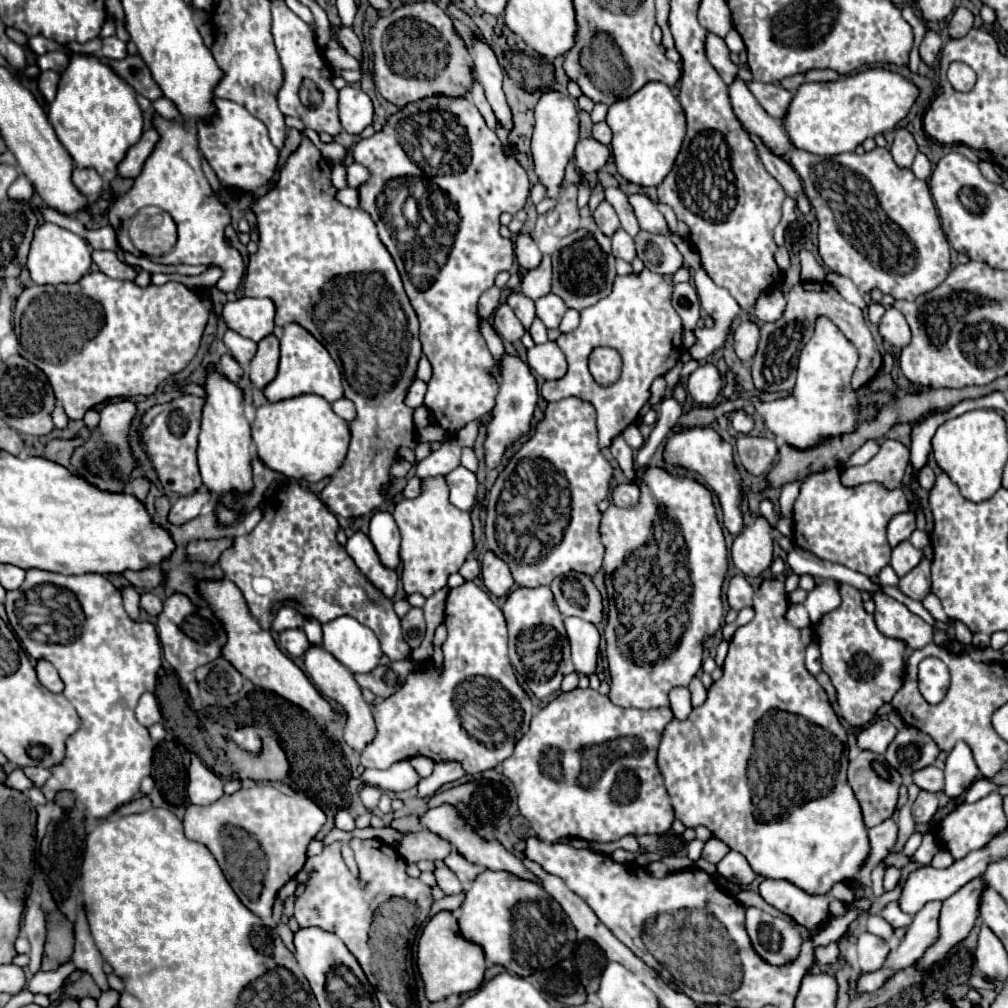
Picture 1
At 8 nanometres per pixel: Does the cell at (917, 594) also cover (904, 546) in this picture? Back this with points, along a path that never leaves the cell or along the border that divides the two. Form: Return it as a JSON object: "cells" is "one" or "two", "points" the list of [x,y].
{"cells":"two","points":[[900,578],[905,577],[924,558]]}

